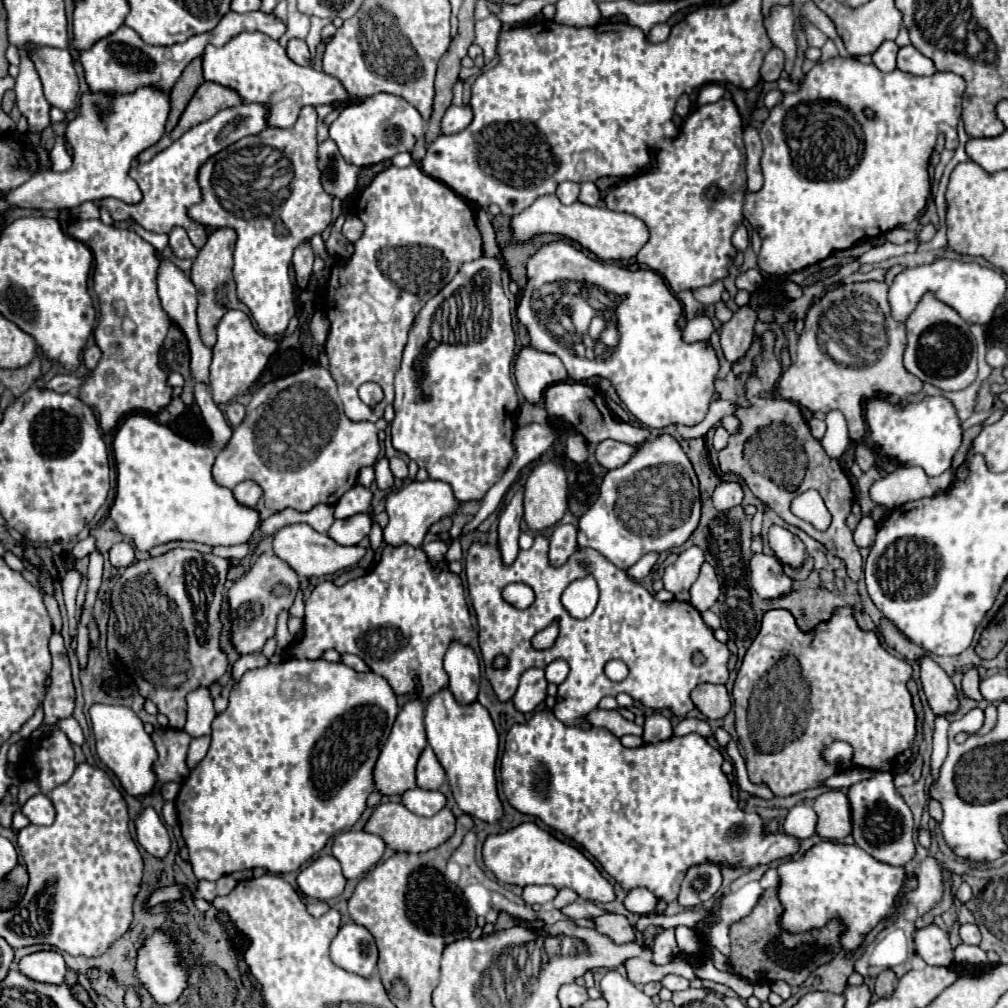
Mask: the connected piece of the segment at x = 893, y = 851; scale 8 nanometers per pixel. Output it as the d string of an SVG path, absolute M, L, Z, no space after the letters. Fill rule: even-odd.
M874 772L872 780L850 786L848 800L852 806L852 836L856 844L878 862L890 866L906 866L916 854L914 848L914 818L902 796L892 784L890 772Z

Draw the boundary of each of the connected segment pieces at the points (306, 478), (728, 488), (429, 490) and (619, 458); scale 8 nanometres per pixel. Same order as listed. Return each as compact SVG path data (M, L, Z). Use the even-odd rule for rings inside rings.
M306 366L296 374L272 381L272 388L262 386L246 408L244 422L234 430L228 446L216 456L212 476L220 486L234 488L238 482L250 478L264 490L266 508L272 512L294 508L308 512L316 504L334 506L340 496L356 484L358 472L364 466L372 466L380 452L378 430L372 422L352 422L342 410L342 402L336 394L336 384L324 366Z
M722 482L714 494L712 494L718 510L730 510L732 506L738 506L744 498L744 490L738 482Z
M424 480L424 482L410 482L402 490L394 492L386 500L386 512L390 516L388 526L384 528L384 542L390 546L400 546L400 544L410 544L410 546L422 546L422 540L428 532L428 528L438 522L444 516L452 516L462 502L456 500L452 486L442 480Z
M604 440L596 446L594 450L594 458L596 462L606 468L606 470L614 470L618 466L622 466L624 462L628 462L628 458L634 454L636 446L628 446L616 440Z

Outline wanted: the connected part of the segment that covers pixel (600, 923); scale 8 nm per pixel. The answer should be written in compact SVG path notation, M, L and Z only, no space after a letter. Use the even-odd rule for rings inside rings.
M602 914L596 918L590 918L596 926L596 932L608 936L612 942L622 944L622 942L632 942L634 940L634 928L626 920L626 916L620 914Z

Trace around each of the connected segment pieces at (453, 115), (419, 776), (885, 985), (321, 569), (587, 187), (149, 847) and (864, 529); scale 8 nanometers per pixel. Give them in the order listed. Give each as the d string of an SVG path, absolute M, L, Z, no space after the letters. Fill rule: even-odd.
M450 106L442 118L442 134L456 134L472 122L470 106Z
M426 746L424 752L418 758L418 764L416 764L416 782L418 782L418 786L424 788L424 790L438 790L440 784L444 782L444 778L446 778L444 768L436 760L432 748Z
M884 970L882 974L878 974L876 986L874 986L874 992L878 994L878 998L888 998L892 994L894 980L896 980L896 974L892 970Z
M292 524L284 526L274 534L274 554L282 558L300 578L312 578L312 576L328 576L336 574L340 570L352 568L358 564L358 560L366 554L366 548L362 546L340 546L336 544L328 534L320 534L308 524Z
M584 182L584 184L580 186L580 196L578 196L578 200L580 200L582 204L596 206L598 200L600 200L600 192L598 192L596 184L594 184L594 182Z
M146 808L136 818L136 838L144 850L156 858L164 858L170 850L170 836L154 808Z
M864 516L856 530L854 530L854 542L858 546L872 546L872 540L874 540L874 534L876 534L876 522L870 518L870 516Z

